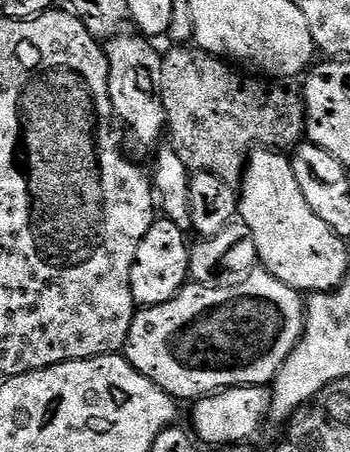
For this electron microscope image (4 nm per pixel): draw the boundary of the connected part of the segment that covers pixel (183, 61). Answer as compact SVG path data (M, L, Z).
M198 47L171 48L175 49L162 54L159 90L161 103L167 112L166 132L169 137L171 133L169 148L177 151L177 159L185 163L188 171L212 173L226 185L235 187L242 182L248 156L256 147L287 151L304 140L307 112L303 106L302 92L298 88L290 89L287 86L290 84L264 79L259 75L246 77L245 74L238 73L239 69L234 64Z

